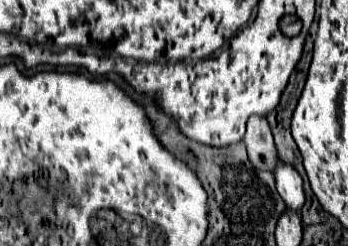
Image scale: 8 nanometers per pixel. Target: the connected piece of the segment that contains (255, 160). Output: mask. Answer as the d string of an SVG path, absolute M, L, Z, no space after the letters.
M254 115L250 117L246 125L246 135L244 135L246 151L250 157L250 163L260 169L260 171L274 171L276 165L276 147L272 139L272 131L266 119Z

